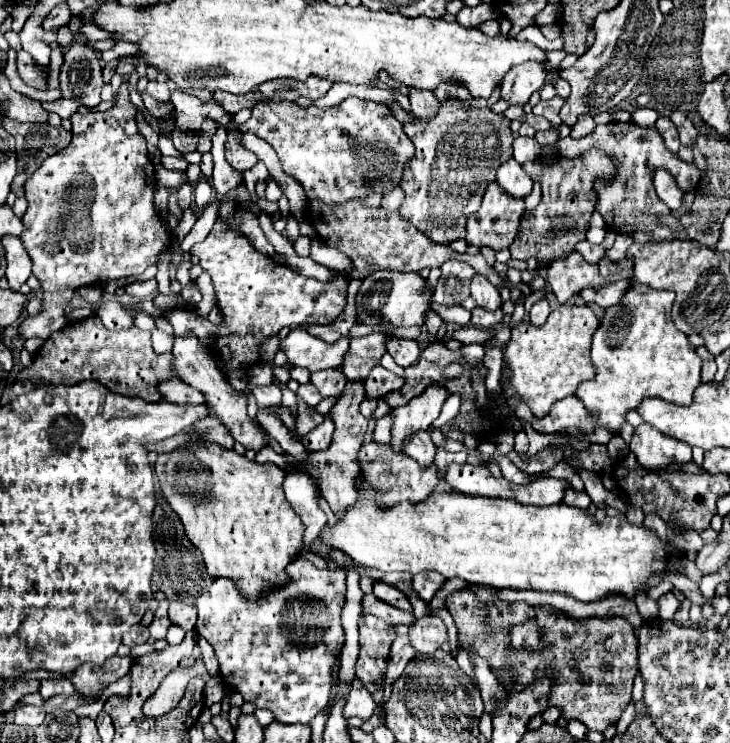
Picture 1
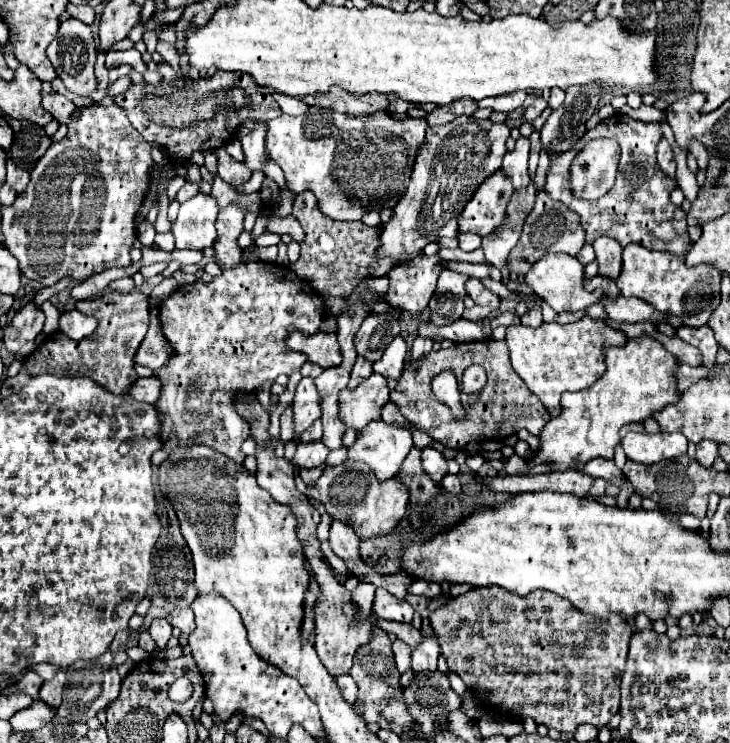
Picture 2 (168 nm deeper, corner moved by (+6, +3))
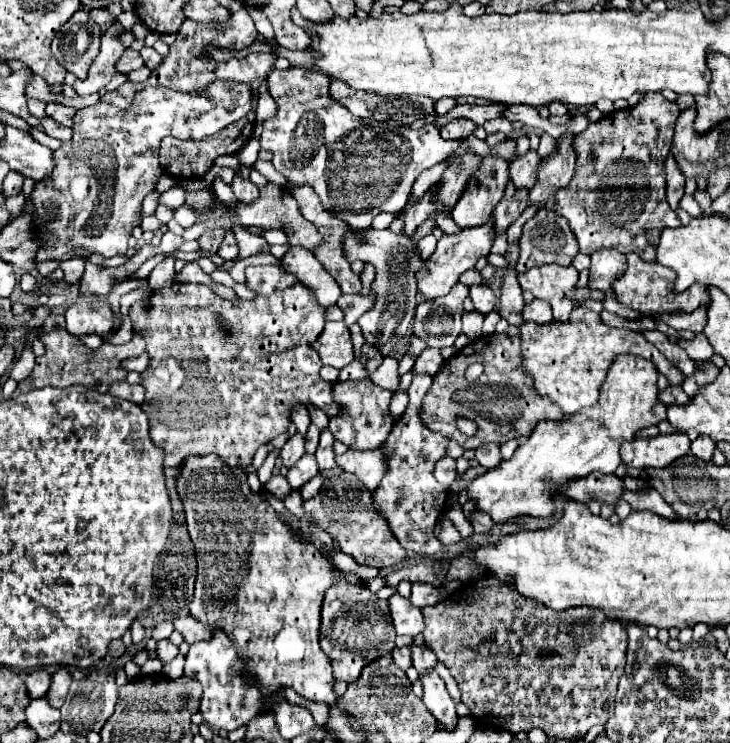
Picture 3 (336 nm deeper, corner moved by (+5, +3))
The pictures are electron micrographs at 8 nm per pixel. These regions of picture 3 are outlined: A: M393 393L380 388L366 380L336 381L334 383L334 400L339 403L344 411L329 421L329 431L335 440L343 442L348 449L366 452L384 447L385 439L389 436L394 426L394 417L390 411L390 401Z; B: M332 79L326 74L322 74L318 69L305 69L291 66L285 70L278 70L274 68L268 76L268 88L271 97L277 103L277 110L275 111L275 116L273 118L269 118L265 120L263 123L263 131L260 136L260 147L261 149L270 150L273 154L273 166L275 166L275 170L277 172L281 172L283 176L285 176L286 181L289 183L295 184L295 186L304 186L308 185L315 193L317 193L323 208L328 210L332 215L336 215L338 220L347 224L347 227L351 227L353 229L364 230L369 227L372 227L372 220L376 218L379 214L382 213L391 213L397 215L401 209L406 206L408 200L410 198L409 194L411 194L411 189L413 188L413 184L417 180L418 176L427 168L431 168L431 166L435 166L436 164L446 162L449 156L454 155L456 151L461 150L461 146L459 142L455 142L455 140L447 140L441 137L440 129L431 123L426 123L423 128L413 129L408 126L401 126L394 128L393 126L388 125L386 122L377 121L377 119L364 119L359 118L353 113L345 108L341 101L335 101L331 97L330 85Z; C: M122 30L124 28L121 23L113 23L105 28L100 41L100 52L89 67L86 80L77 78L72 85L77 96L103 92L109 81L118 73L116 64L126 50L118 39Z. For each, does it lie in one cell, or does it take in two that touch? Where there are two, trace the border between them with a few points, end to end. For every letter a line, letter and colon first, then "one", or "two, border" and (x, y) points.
A: one
B: one
C: one

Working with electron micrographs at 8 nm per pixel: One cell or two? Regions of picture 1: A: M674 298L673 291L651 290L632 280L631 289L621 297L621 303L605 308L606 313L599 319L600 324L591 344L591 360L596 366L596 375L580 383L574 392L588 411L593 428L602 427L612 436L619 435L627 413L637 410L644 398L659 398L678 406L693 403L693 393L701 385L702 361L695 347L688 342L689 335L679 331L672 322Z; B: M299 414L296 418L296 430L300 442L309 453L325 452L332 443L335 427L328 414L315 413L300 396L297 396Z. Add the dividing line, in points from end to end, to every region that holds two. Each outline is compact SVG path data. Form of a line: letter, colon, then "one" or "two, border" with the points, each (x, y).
A: one
B: two, border (325, 416), (317, 426), (299, 437)

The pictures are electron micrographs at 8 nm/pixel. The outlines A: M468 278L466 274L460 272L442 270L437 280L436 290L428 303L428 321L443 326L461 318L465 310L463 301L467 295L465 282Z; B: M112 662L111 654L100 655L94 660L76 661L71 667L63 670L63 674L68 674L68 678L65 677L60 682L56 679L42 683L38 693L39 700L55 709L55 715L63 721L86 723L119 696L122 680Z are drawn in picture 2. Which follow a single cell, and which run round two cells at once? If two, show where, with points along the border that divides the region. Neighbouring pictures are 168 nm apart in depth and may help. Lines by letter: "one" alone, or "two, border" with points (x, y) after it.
A: one
B: two, border (64, 679), (60, 704), (56, 709)

